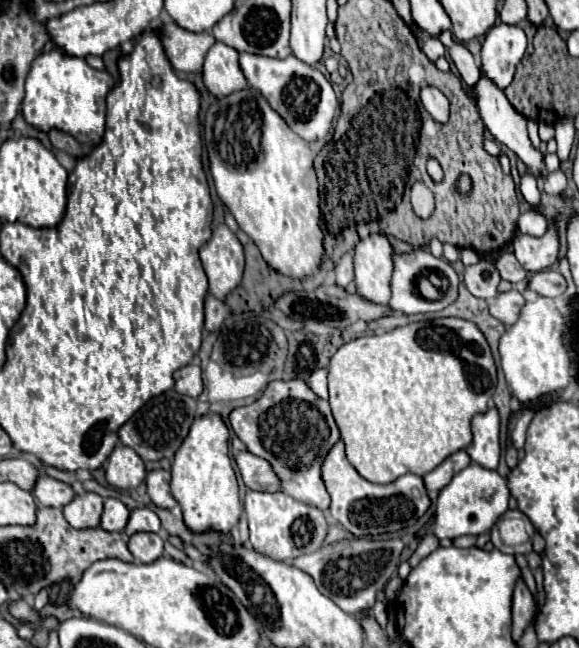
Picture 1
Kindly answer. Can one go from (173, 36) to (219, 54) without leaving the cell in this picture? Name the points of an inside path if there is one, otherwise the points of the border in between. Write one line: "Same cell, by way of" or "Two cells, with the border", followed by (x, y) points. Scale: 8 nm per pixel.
Two cells, with the border (201, 73), (206, 55), (208, 54), (208, 51), (212, 48), (212, 45), (214, 45), (214, 43), (216, 43), (217, 40)

